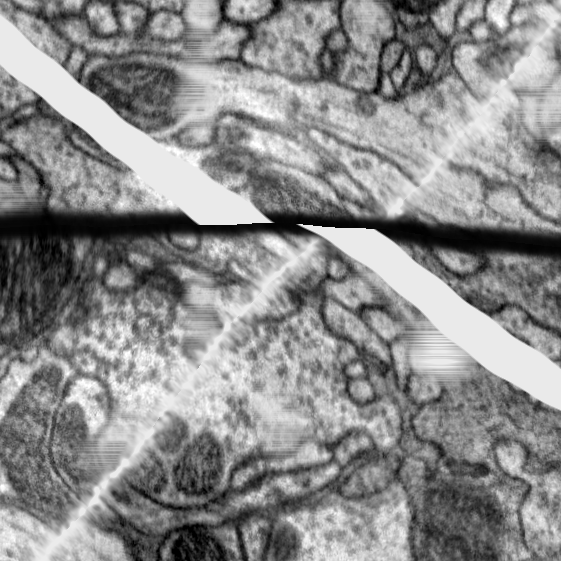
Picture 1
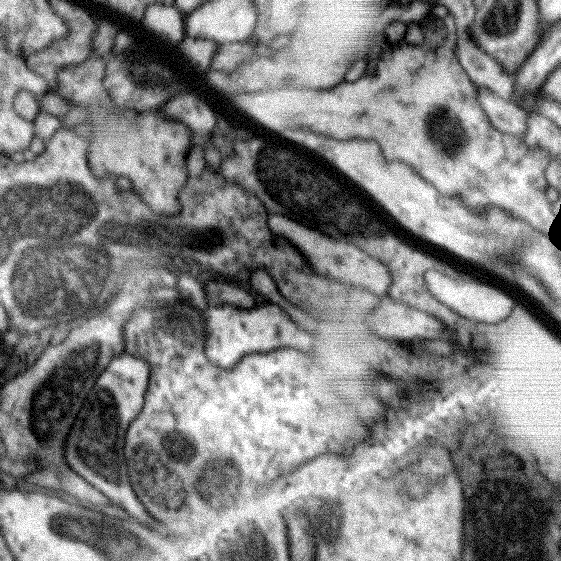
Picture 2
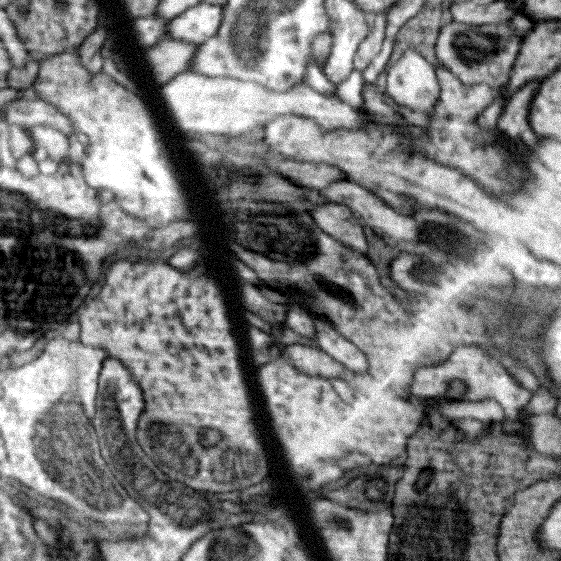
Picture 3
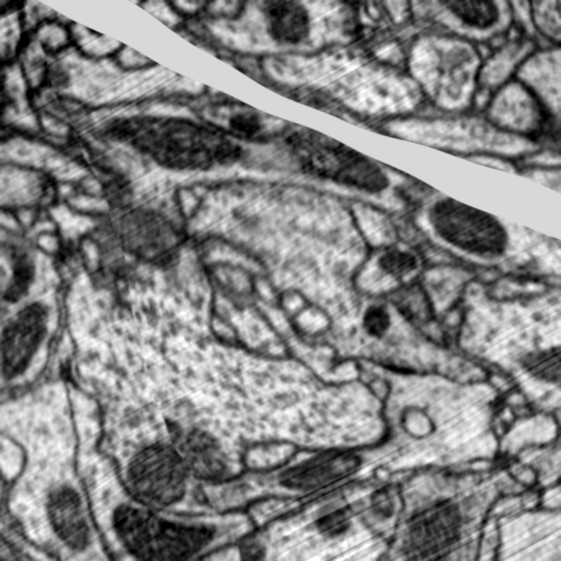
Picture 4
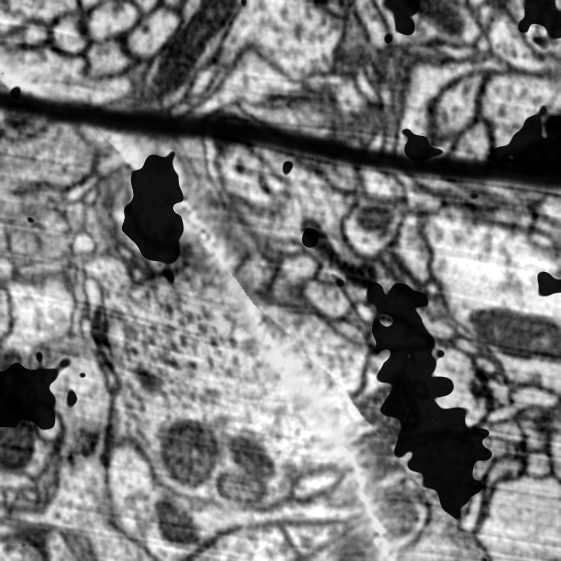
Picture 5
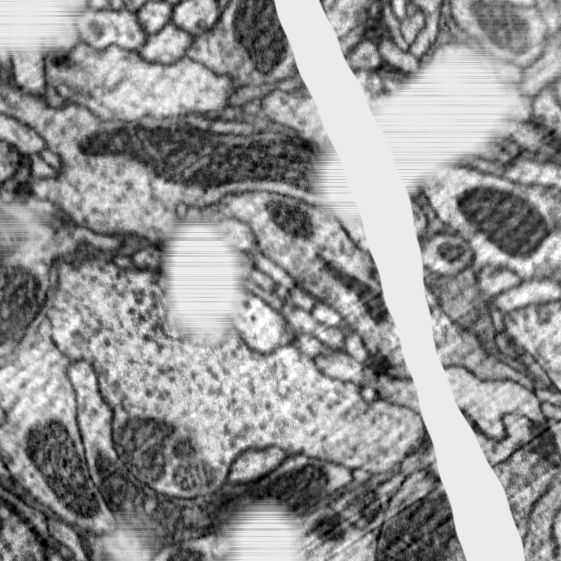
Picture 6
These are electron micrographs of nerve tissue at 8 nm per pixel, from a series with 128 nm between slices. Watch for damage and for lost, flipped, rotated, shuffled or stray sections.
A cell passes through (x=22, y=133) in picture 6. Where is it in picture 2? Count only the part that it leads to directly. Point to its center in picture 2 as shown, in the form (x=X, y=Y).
(x=26, y=105)

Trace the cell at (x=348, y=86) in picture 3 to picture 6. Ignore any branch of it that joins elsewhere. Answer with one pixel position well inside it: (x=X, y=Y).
(x=387, y=16)

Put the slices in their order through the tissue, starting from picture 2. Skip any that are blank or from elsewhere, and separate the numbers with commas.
2, 1, 3, 6, 4, 5

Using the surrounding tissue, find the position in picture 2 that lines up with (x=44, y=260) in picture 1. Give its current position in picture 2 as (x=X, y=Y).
(x=72, y=270)

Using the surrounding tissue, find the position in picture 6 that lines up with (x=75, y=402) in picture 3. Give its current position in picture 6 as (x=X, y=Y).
(x=52, y=404)

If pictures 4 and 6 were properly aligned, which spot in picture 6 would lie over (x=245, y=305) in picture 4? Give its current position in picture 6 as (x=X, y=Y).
(x=248, y=296)

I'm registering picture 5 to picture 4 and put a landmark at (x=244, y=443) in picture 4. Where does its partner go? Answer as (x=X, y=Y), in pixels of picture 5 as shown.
(x=280, y=459)

